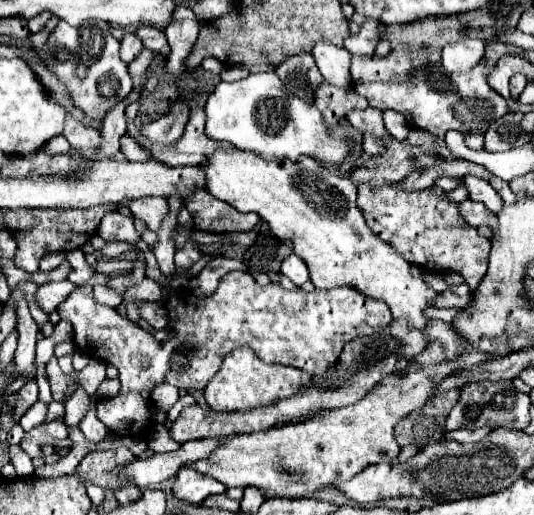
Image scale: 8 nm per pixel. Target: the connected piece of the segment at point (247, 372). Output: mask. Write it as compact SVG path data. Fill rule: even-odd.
M237 348L223 358L219 372L209 380L209 384L203 390L203 396L213 410L233 412L233 410L267 406L271 402L277 402L279 398L289 398L307 384L309 384L309 376L303 370L283 366L283 364L267 364L267 362L261 362L261 358L253 354L253 350Z

